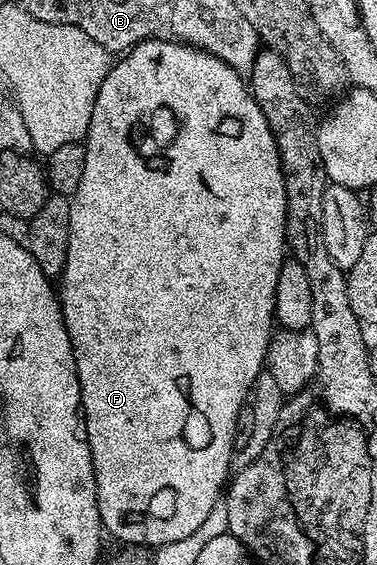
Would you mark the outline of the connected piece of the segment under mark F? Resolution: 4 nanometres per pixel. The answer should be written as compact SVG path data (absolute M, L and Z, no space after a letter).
M151 36L148 40L140 41L120 58L121 62L110 68L109 74L103 79L99 87L99 95L95 99L95 107L91 111L90 133L84 139L85 166L83 179L79 179L79 187L71 194L69 202L69 242L67 243L67 263L63 267L59 278L59 300L61 314L67 327L67 335L71 339L71 347L75 355L75 371L79 375L79 391L81 392L81 415L83 418L83 432L89 443L91 459L93 460L93 474L97 488L97 502L99 515L106 534L118 537L126 546L140 545L142 547L160 547L167 543L175 543L179 539L187 539L203 524L203 519L211 515L223 497L223 490L231 477L231 462L235 457L233 436L236 429L236 416L250 396L253 384L263 372L265 356L269 350L269 340L275 332L276 295L275 289L279 278L280 267L287 260L287 246L285 244L285 220L287 219L287 187L285 176L281 170L281 156L277 146L277 136L271 131L259 103L254 99L247 84L246 78L238 70L223 63L219 58L211 56L188 43L176 39L160 41L160 36Z

